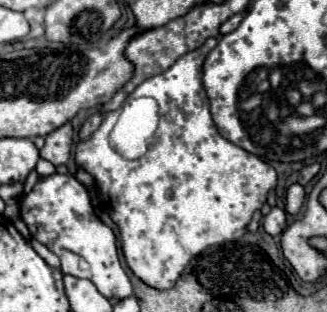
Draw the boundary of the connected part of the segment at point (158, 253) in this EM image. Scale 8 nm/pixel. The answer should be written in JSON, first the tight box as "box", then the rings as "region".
{"box":[75,50,277,290],"region":[[[193,50],[175,60],[171,68],[165,72],[147,78],[141,82],[129,98],[149,96],[157,100],[161,110],[159,126],[157,126],[157,142],[149,146],[147,154],[137,160],[125,160],[109,142],[109,130],[113,130],[113,122],[117,121],[117,110],[105,116],[103,124],[87,138],[81,140],[75,148],[75,160],[81,168],[85,168],[97,184],[101,194],[101,204],[117,224],[123,244],[123,256],[131,272],[141,278],[147,286],[157,290],[173,288],[175,280],[181,276],[191,258],[201,254],[205,248],[223,244],[229,240],[239,240],[245,234],[245,226],[251,216],[261,210],[267,202],[269,190],[277,186],[275,170],[261,162],[257,156],[245,152],[243,148],[225,140],[211,118],[209,98],[203,88],[203,62],[205,54],[201,50]]]}

